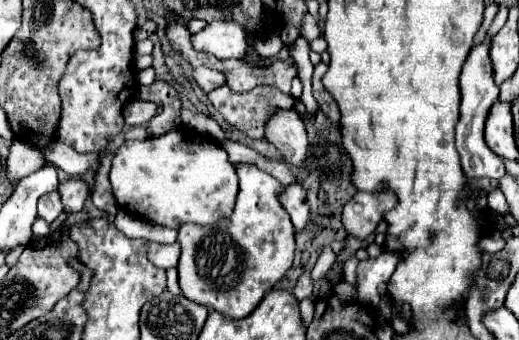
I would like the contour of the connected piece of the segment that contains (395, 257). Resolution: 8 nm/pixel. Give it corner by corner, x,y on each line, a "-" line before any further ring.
384,250
378,258
362,260
358,266
358,302
364,306
376,306
382,290
388,286
388,280
396,266
402,262
398,252

